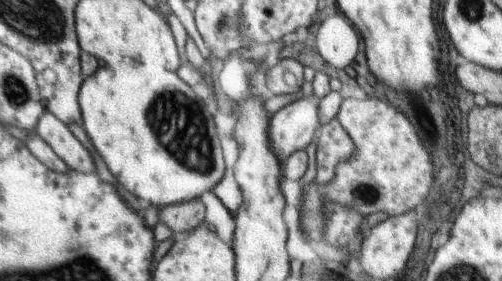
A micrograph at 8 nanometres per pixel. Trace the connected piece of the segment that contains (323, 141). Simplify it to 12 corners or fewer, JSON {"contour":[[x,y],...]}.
{"contour":[[337,118],[320,126],[317,176],[323,186],[353,145]]}

